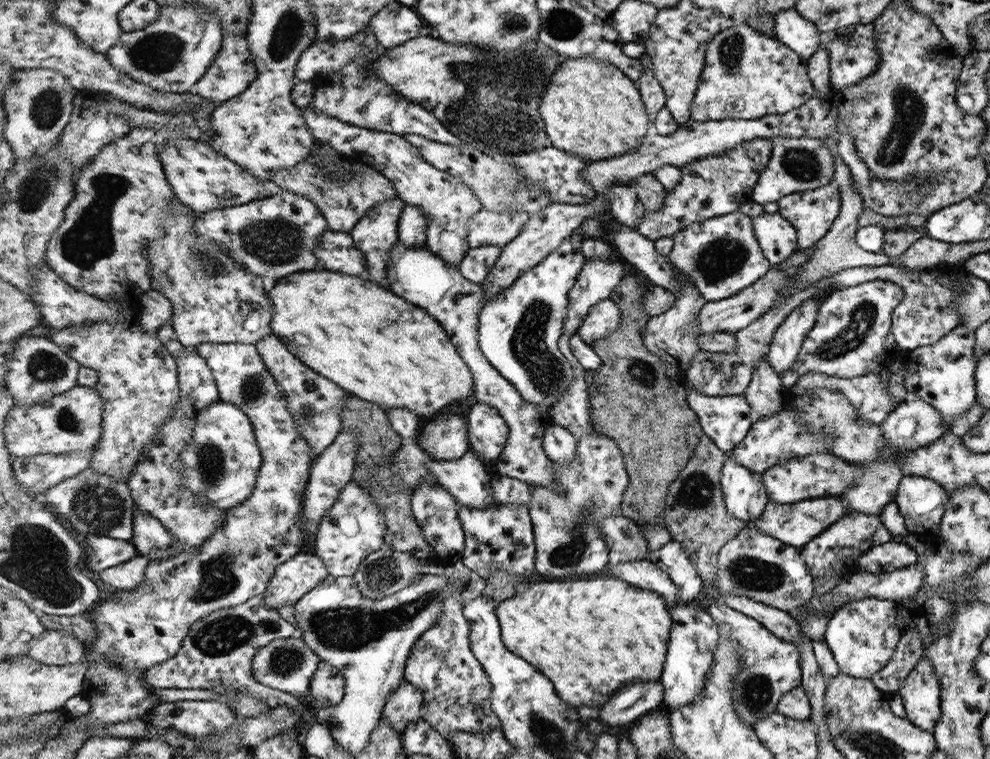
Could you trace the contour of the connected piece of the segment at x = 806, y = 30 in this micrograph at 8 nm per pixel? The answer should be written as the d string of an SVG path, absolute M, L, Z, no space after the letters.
M796 8L780 10L774 16L775 38L797 51L805 60L810 58L820 46L818 27L805 19Z

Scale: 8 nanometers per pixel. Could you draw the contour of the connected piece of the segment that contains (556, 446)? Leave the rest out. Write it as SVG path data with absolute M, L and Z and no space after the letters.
M547 423L543 436L543 450L548 459L560 465L568 465L576 457L577 438L566 428Z

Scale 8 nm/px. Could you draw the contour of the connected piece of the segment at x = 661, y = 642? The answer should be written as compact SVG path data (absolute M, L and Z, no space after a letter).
M606 572L522 586L513 598L504 600L496 609L505 646L514 654L522 654L522 658L526 658L536 670L542 670L542 674L558 686L558 694L562 694L570 706L578 706L580 700L580 706L590 708L608 702L614 692L630 682L662 682L670 635L673 626L679 623L674 618L678 610L661 594L634 586Z

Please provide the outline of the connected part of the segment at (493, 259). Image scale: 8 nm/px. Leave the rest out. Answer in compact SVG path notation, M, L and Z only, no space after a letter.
M484 245L468 249L465 257L458 266L459 271L466 280L481 284L488 278L489 272L501 256L499 246Z

